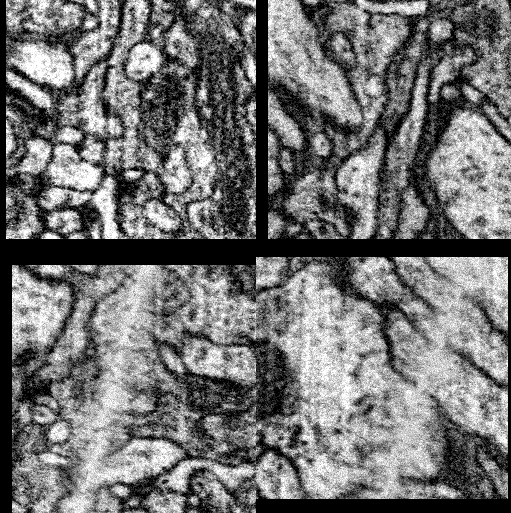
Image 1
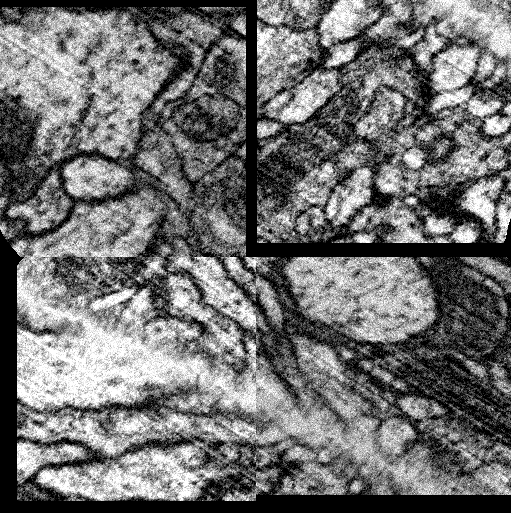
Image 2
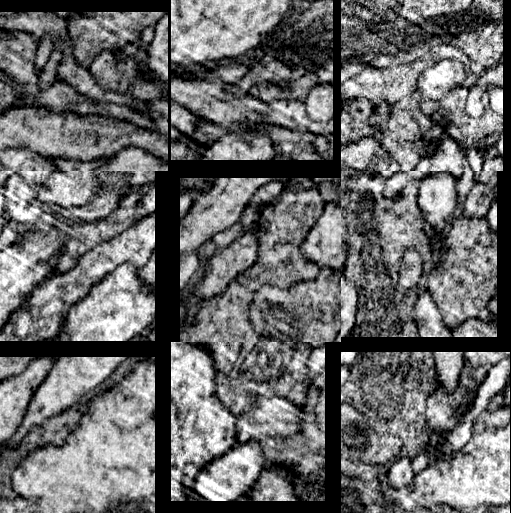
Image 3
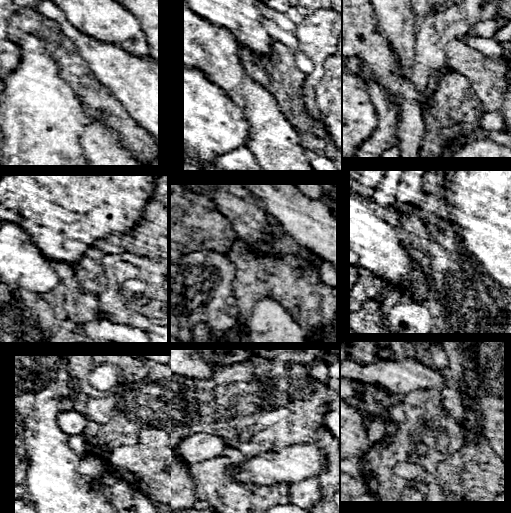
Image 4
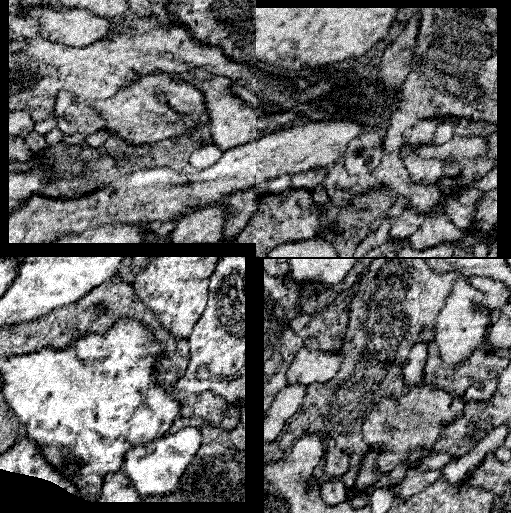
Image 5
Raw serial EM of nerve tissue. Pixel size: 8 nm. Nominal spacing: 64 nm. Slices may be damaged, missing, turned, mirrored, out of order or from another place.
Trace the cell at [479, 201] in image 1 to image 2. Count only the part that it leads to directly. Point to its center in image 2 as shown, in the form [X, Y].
[365, 293]

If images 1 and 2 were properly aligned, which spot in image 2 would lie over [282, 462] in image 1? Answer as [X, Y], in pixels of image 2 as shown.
[80, 156]

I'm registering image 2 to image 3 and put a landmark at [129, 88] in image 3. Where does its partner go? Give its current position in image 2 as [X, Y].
[269, 273]

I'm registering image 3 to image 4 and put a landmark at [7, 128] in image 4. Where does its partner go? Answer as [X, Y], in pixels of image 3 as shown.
[111, 504]

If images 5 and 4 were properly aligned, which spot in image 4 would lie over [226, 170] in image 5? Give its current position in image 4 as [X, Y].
[303, 208]

